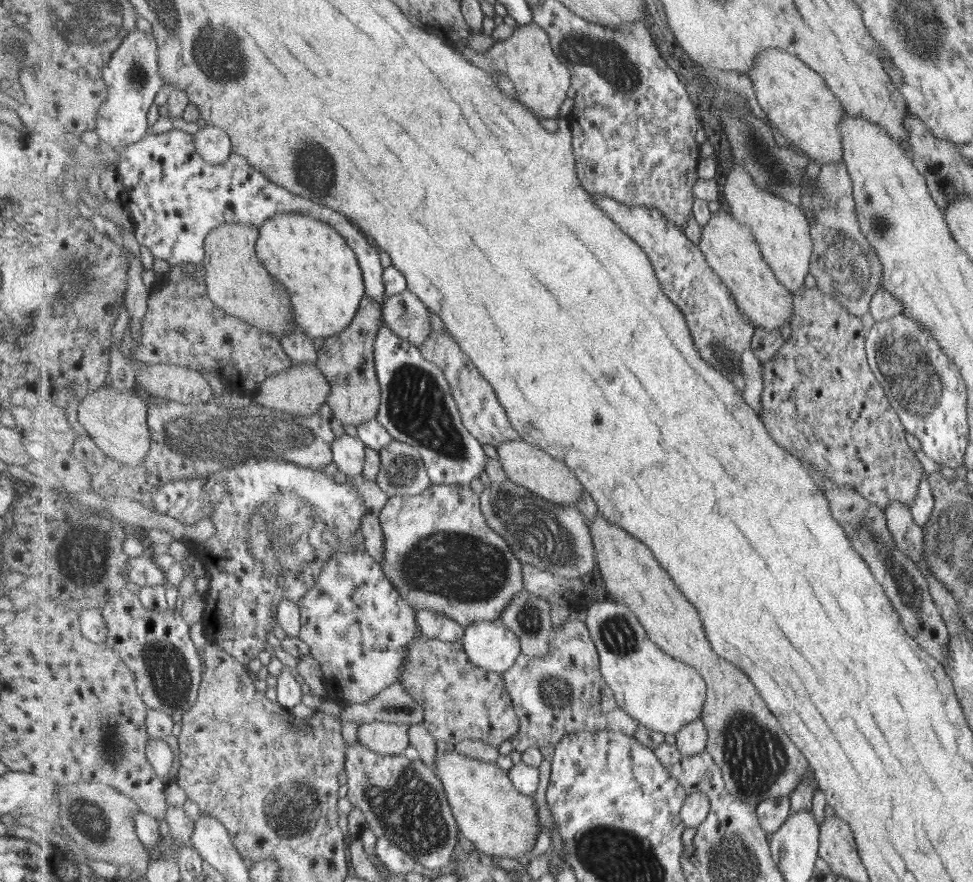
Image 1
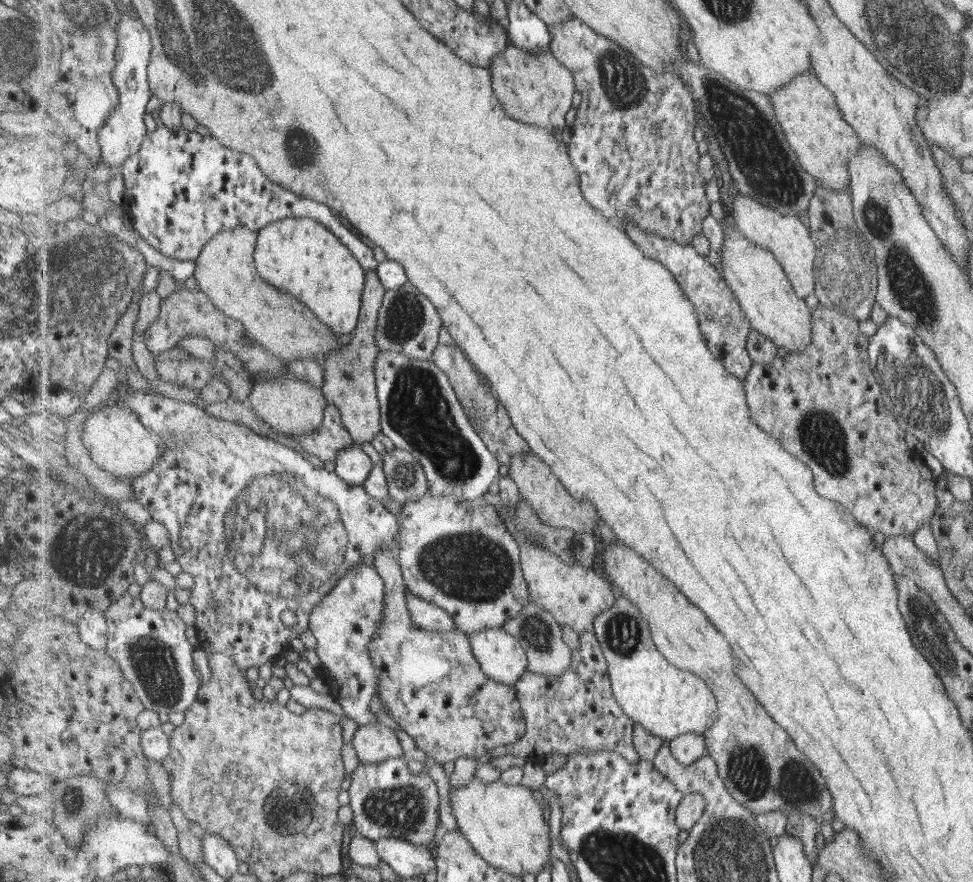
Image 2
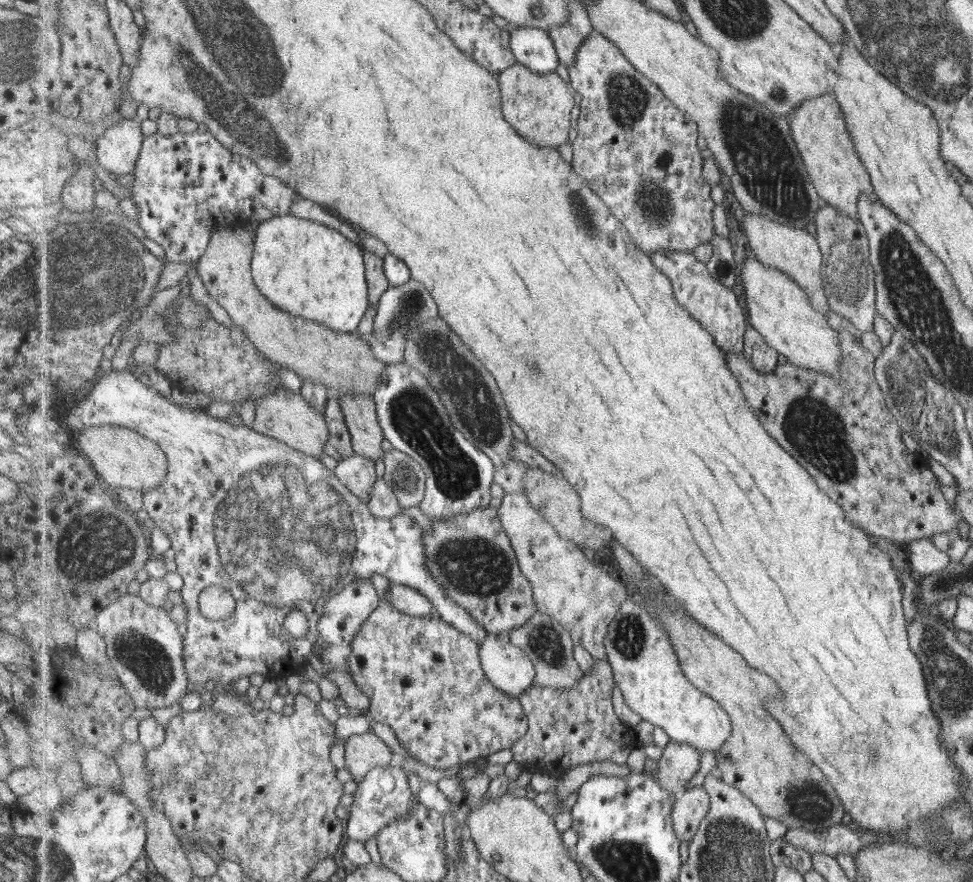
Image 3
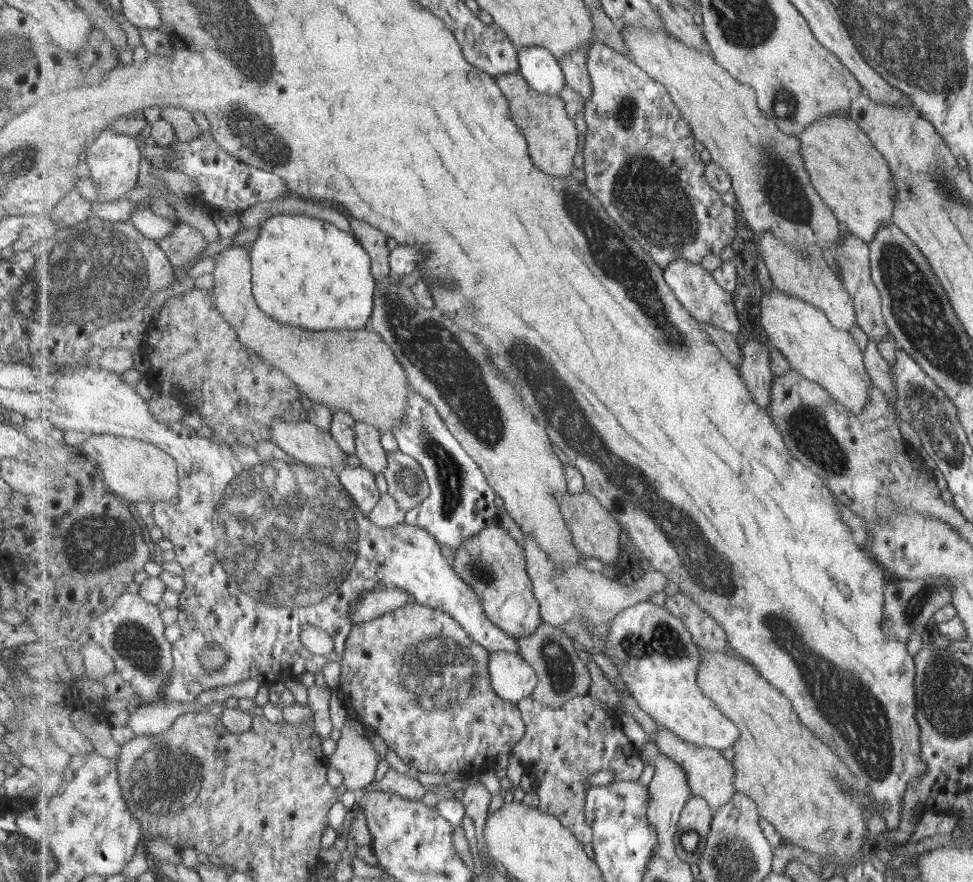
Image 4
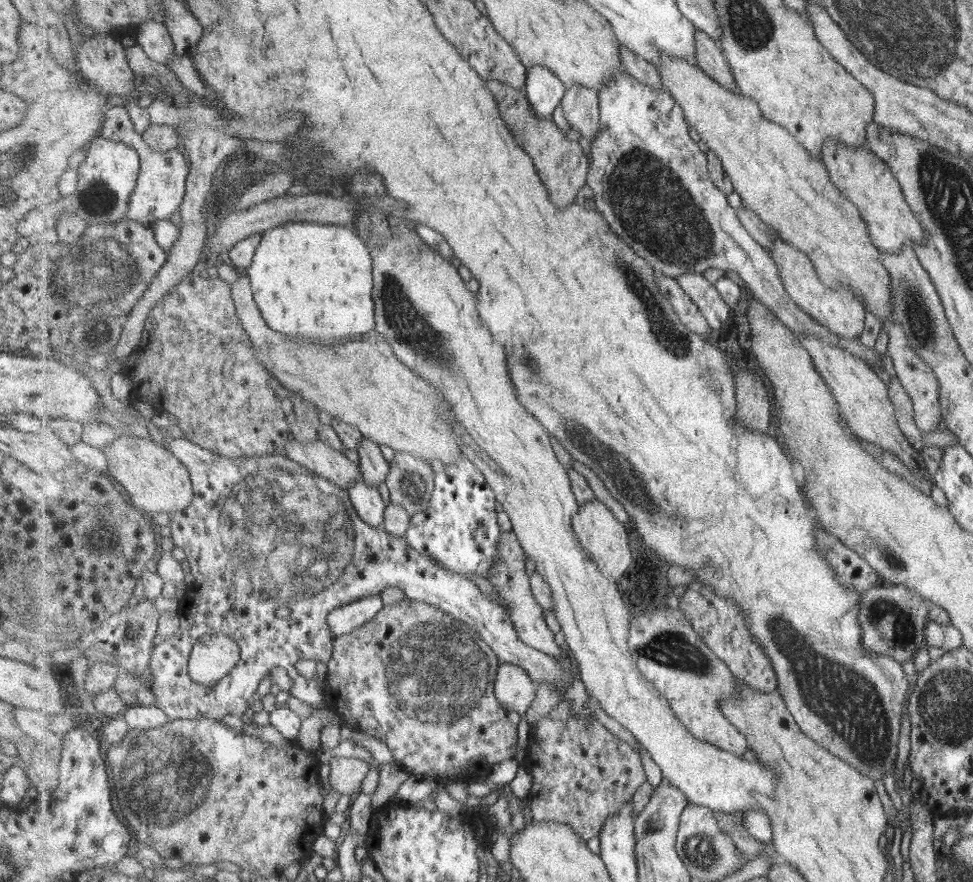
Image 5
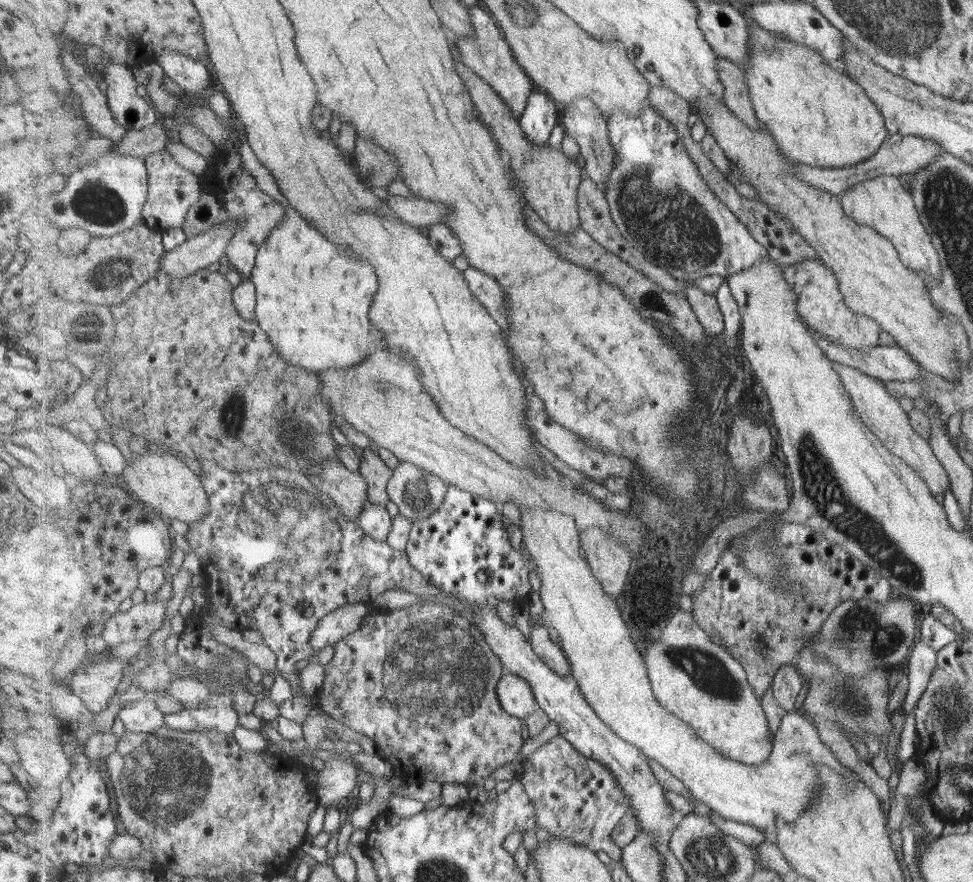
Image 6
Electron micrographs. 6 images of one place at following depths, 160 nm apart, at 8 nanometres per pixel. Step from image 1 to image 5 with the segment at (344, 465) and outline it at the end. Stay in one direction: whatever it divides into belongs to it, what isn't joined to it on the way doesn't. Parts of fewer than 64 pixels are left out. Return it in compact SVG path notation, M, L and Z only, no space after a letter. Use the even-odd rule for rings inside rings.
M363 477L359 478L349 488L349 495L363 522L374 527L383 526L387 507L375 485L370 485Z

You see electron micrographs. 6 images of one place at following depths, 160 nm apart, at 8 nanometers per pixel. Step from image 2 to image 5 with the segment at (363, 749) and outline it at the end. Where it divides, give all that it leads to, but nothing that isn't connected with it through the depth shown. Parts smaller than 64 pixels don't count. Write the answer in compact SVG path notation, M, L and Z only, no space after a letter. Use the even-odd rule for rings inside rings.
M333 757L330 765L330 786L339 794L356 798L362 793L362 784L370 765L362 759L352 757Z

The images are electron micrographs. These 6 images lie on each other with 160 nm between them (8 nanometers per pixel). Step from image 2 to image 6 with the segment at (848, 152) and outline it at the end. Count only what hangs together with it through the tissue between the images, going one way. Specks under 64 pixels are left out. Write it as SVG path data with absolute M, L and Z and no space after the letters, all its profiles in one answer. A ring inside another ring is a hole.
M883 175L867 179L849 188L845 194L840 195L842 207L845 212L859 221L862 225L871 225L877 229L898 252L899 260L907 268L918 273L940 279L941 261L938 259L937 250L931 244L930 235L921 223L918 211L914 207L913 197L900 183L895 175Z

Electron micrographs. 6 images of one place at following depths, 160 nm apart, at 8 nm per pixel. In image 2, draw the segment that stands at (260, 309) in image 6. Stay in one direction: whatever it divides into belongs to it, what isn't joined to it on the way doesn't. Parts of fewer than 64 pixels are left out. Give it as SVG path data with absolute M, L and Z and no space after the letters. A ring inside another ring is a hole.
M291 217L258 231L254 261L258 273L277 288L297 296L335 334L354 332L360 321L368 273L354 252L326 225L311 217Z

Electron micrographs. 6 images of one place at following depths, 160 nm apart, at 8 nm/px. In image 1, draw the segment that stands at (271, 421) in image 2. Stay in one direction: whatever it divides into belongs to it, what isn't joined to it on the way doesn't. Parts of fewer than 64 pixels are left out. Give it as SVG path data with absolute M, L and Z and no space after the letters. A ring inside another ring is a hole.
M301 364L283 373L272 375L257 394L251 396L252 405L275 408L279 412L291 412L291 416L313 416L328 401L332 387L317 365Z

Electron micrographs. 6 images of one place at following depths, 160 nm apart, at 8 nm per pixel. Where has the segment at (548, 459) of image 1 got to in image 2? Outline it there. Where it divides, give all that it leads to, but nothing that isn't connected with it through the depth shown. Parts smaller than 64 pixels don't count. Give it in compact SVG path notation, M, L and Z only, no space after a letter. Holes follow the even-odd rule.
M529 453L513 455L509 468L510 477L517 483L518 489L535 514L541 518L541 522L551 525L556 529L571 529L581 536L583 531L593 533L597 526L597 518L601 517L591 502L579 502L566 489L563 481L553 472L550 464L547 464L539 455Z

